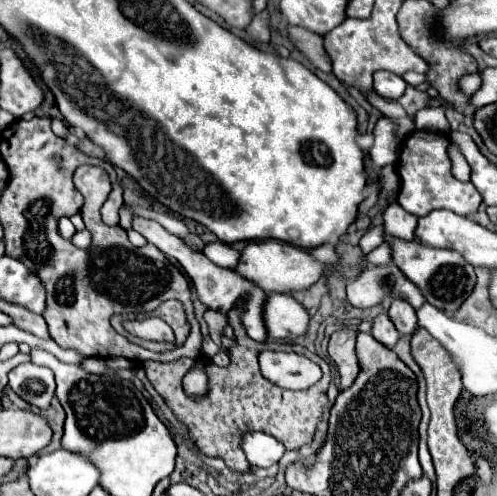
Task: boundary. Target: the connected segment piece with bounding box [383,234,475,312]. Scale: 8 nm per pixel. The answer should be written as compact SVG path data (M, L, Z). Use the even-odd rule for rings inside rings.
M385 234L383 238L391 246L391 260L393 260L393 264L411 282L417 284L417 288L423 292L425 300L429 304L433 304L435 308L439 308L443 312L453 312L471 294L471 290L475 286L475 272L473 272L473 266L467 264L463 260L463 256L459 256L459 252L455 252L455 250L441 250L441 248L429 248L429 246L423 246L417 240L405 242L405 240L399 240L399 238L391 236L391 234Z

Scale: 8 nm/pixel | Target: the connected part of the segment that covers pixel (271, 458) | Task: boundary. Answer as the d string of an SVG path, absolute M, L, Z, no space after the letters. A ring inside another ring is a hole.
M247 432L243 436L241 448L243 448L249 464L261 466L261 468L269 468L269 466L277 464L285 452L285 446L279 440L275 440L269 434L263 434L263 432Z

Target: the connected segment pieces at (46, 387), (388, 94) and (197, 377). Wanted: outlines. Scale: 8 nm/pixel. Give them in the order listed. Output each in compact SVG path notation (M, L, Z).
M33 362L13 368L9 372L9 386L15 394L19 394L23 400L37 408L49 408L49 402L55 396L53 372Z
M379 70L373 76L373 88L375 88L375 92L379 96L383 96L387 100L397 100L405 92L407 84L399 74L387 72L387 70Z
M197 360L197 364L183 376L183 390L189 398L203 398L209 390L207 384L207 374L205 374L205 366L209 362L201 362Z

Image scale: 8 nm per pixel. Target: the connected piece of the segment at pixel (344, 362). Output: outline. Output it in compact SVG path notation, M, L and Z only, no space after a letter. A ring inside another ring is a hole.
M339 330L331 336L329 340L329 356L335 358L335 364L339 368L339 376L341 376L341 388L347 388L349 384L353 384L351 380L355 380L355 376L359 374L359 362L357 362L357 354L355 354L355 330Z

